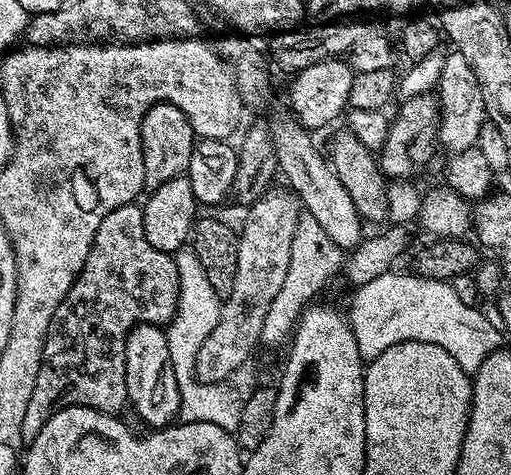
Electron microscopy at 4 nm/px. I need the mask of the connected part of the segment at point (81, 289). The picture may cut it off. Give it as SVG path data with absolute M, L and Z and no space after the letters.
M138 204L121 206L104 220L100 220L100 228L96 228L96 240L88 252L88 260L78 273L68 296L56 308L56 316L52 316L48 336L42 353L40 376L36 376L36 388L32 388L32 400L28 400L28 412L24 412L22 440L28 444L40 436L40 428L48 424L48 420L58 410L69 406L87 406L105 414L117 415L122 405L126 406L126 338L133 326L153 324L165 327L174 319L178 307L178 273L173 254L165 254L152 244L148 244L148 236L144 236L144 216Z

